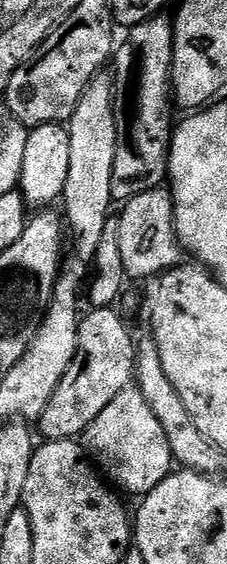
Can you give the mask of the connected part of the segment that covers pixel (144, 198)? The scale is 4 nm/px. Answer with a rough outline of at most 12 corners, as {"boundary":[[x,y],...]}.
{"boundary":[[172,193],[123,201],[118,247],[128,280],[181,263]]}

